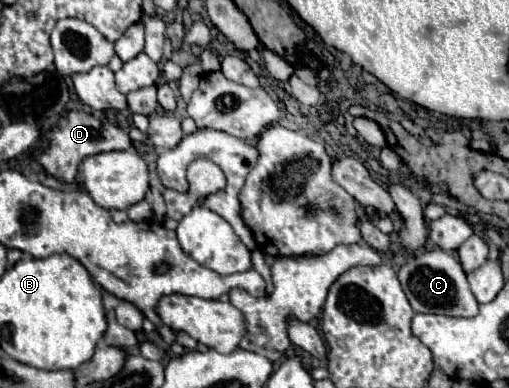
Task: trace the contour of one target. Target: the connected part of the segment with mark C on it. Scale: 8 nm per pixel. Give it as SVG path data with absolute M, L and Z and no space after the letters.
M443 250L423 252L411 258L411 262L403 264L397 272L401 288L413 306L415 312L421 314L445 314L445 316L475 316L477 314L477 300L467 284L465 272L457 258Z

